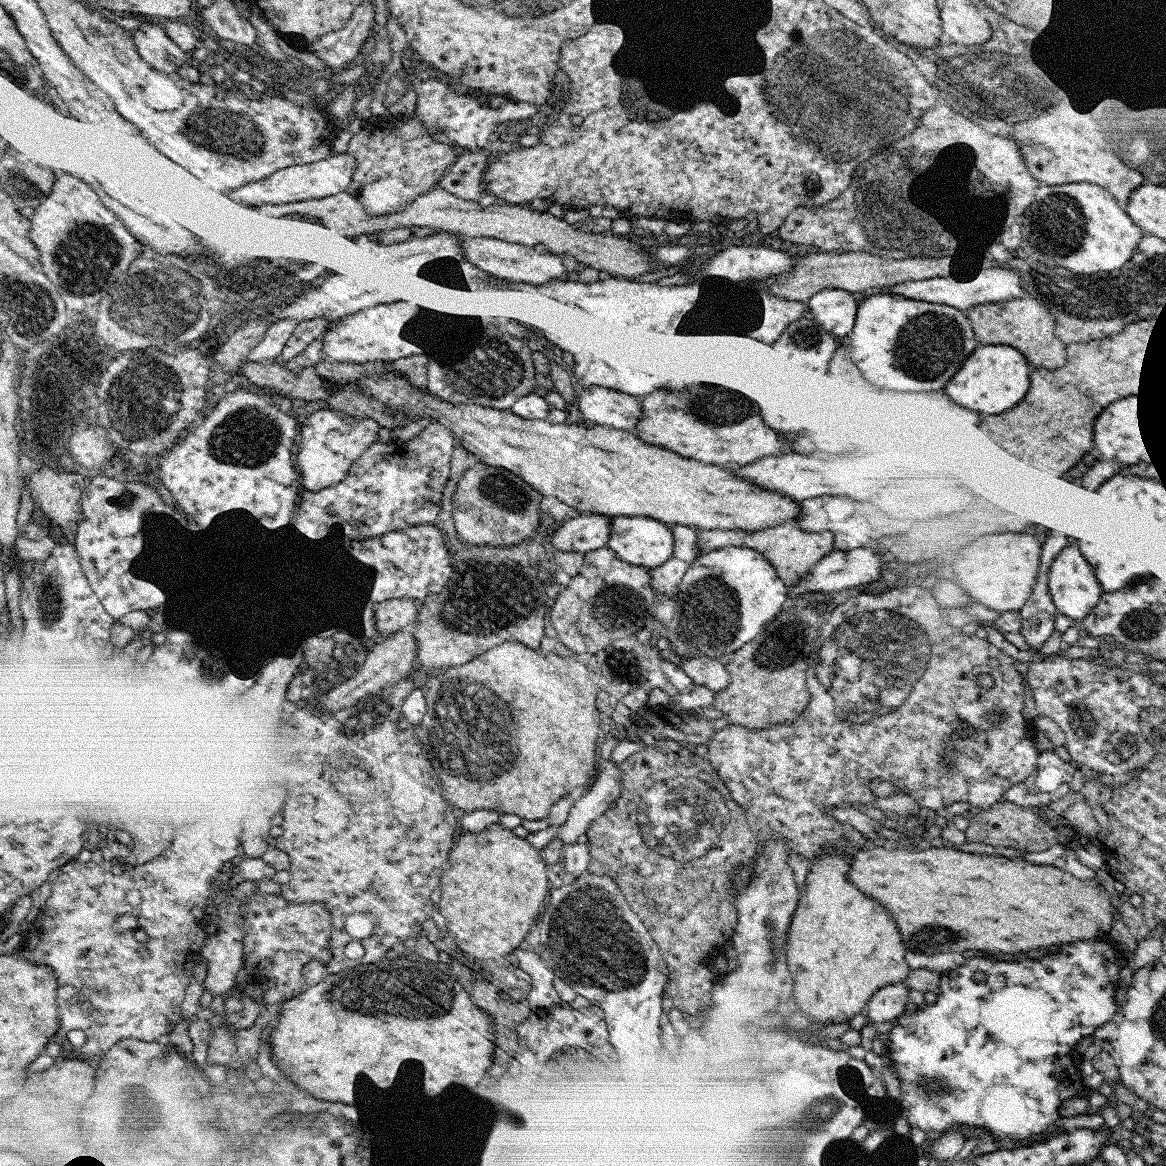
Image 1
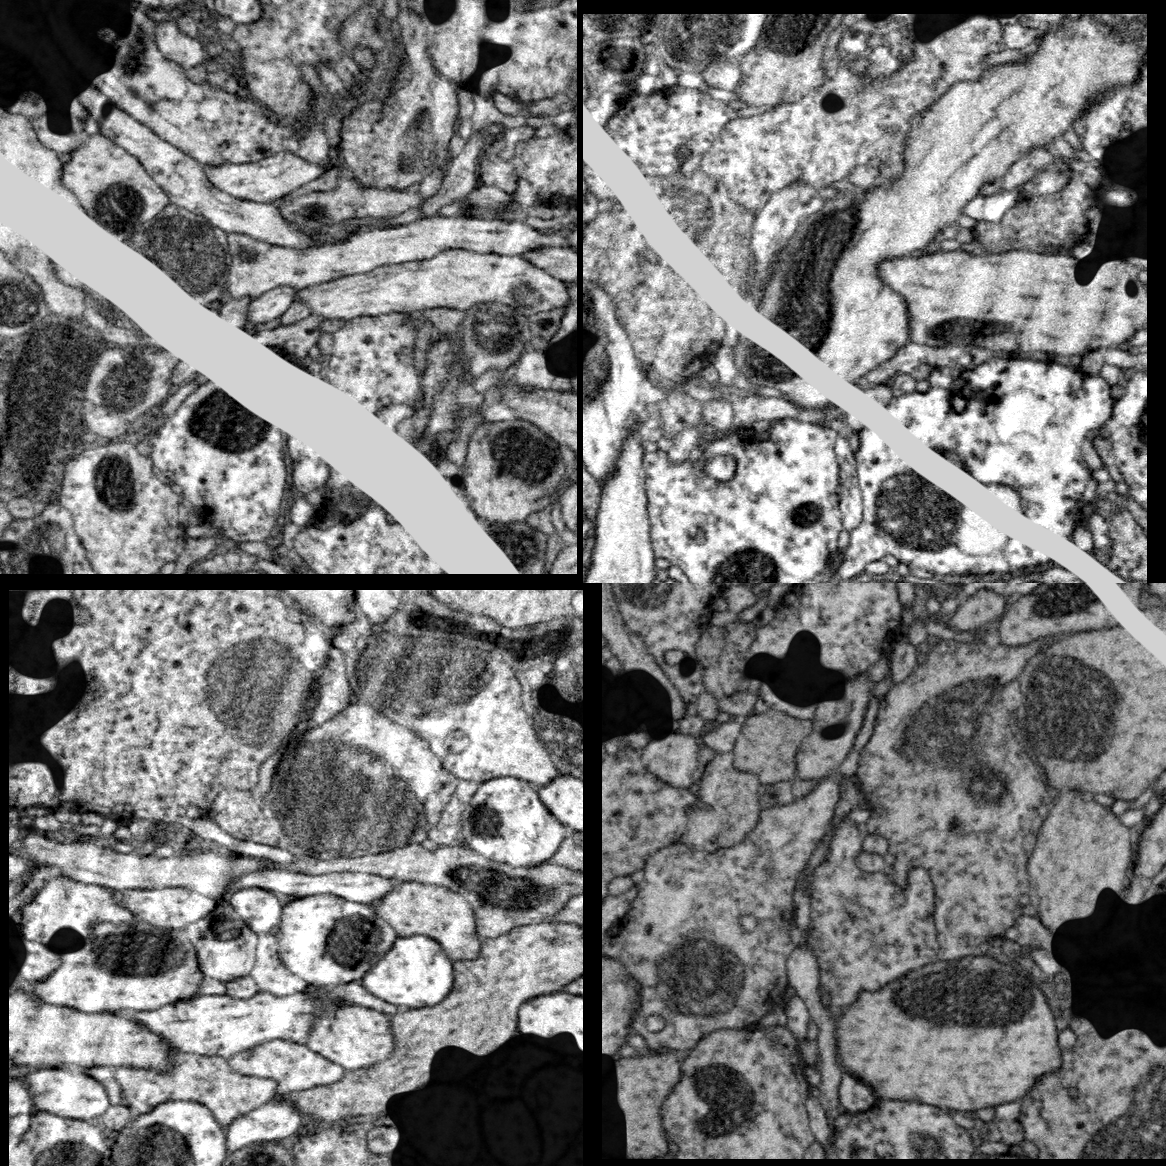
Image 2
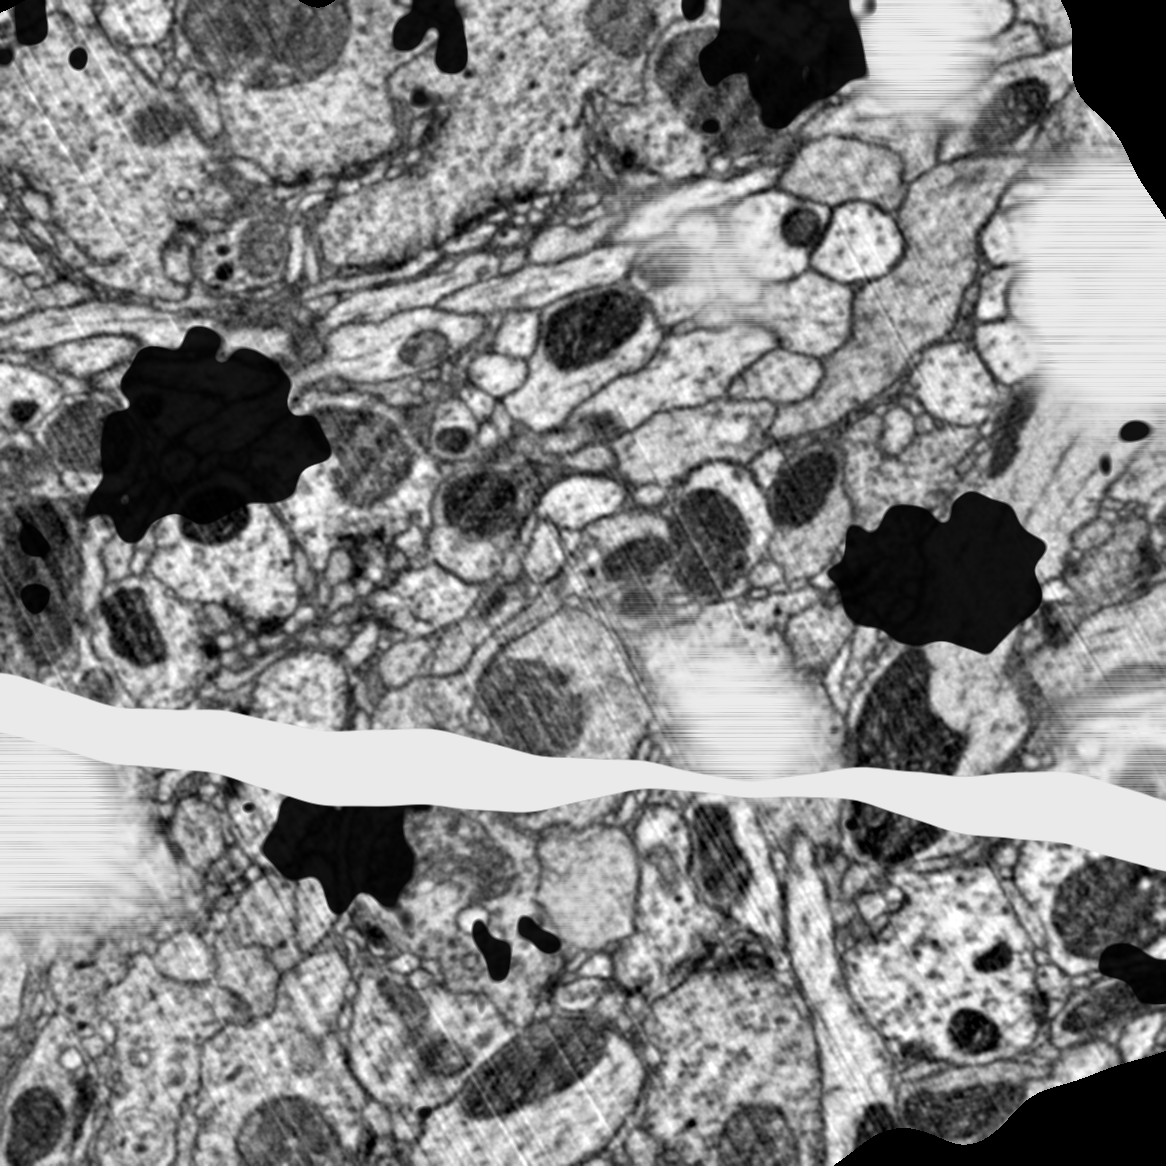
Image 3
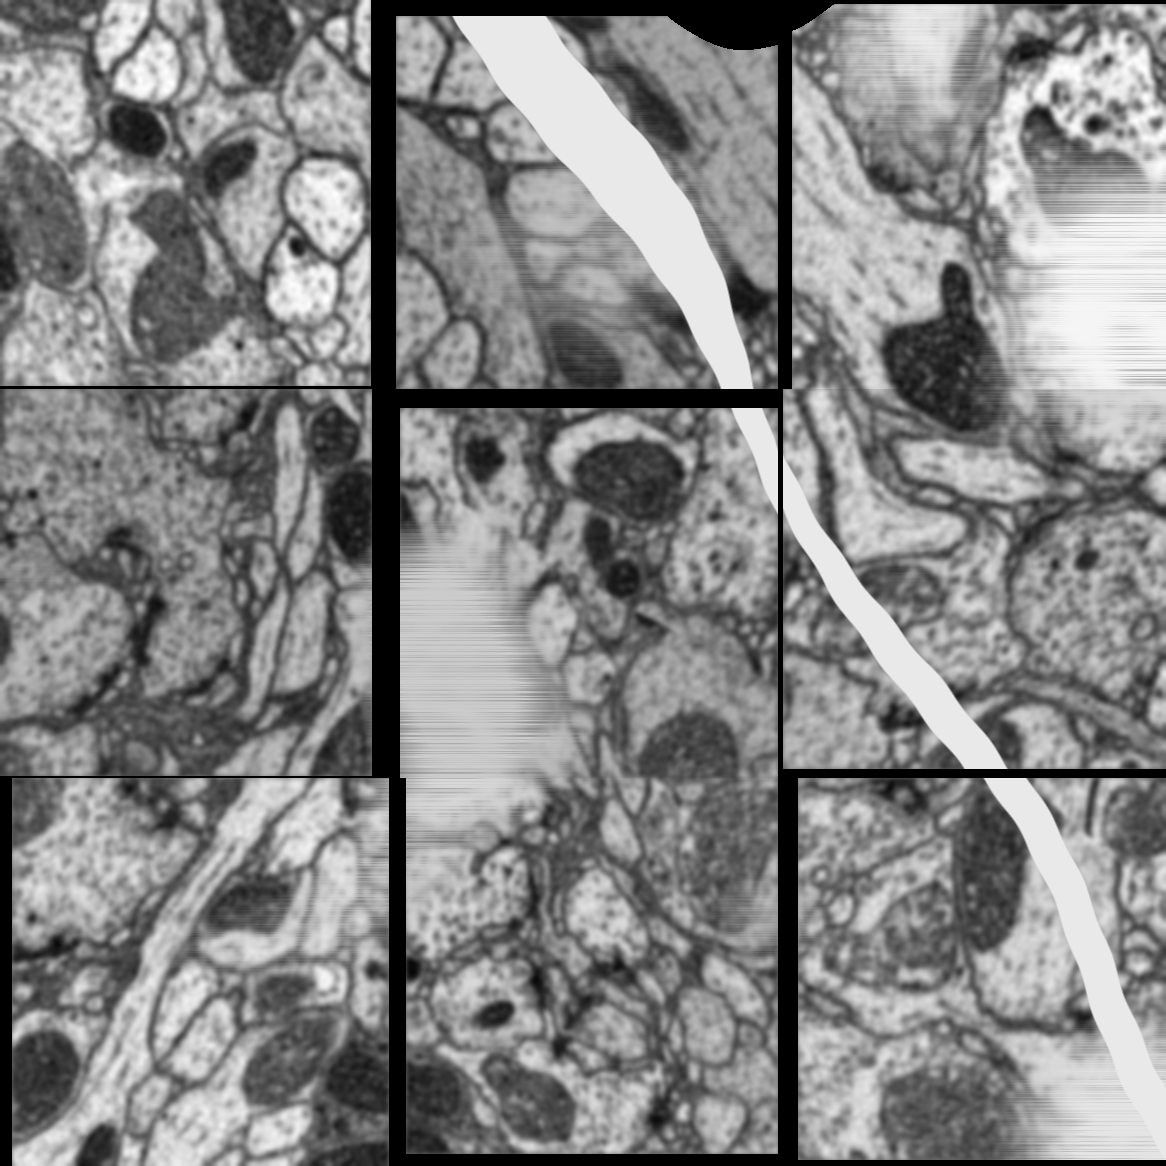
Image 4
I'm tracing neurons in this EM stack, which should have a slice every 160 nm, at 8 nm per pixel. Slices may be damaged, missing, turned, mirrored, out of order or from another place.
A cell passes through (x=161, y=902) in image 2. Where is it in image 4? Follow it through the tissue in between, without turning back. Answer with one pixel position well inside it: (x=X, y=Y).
(x=308, y=538)

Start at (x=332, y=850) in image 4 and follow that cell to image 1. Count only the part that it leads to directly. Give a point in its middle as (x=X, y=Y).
(x=388, y=332)

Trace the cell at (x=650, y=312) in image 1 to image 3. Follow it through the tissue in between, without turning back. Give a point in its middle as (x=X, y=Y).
(x=516, y=335)

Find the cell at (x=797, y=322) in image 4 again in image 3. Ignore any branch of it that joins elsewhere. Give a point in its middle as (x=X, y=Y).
(x=864, y=639)

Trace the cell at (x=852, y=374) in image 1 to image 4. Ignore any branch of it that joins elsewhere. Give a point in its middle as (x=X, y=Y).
(x=317, y=344)

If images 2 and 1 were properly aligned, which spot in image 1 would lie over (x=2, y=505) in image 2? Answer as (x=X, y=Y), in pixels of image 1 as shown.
(x=12, y=527)

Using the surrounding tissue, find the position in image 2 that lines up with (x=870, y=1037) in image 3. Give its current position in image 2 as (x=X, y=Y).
(x=645, y=545)

